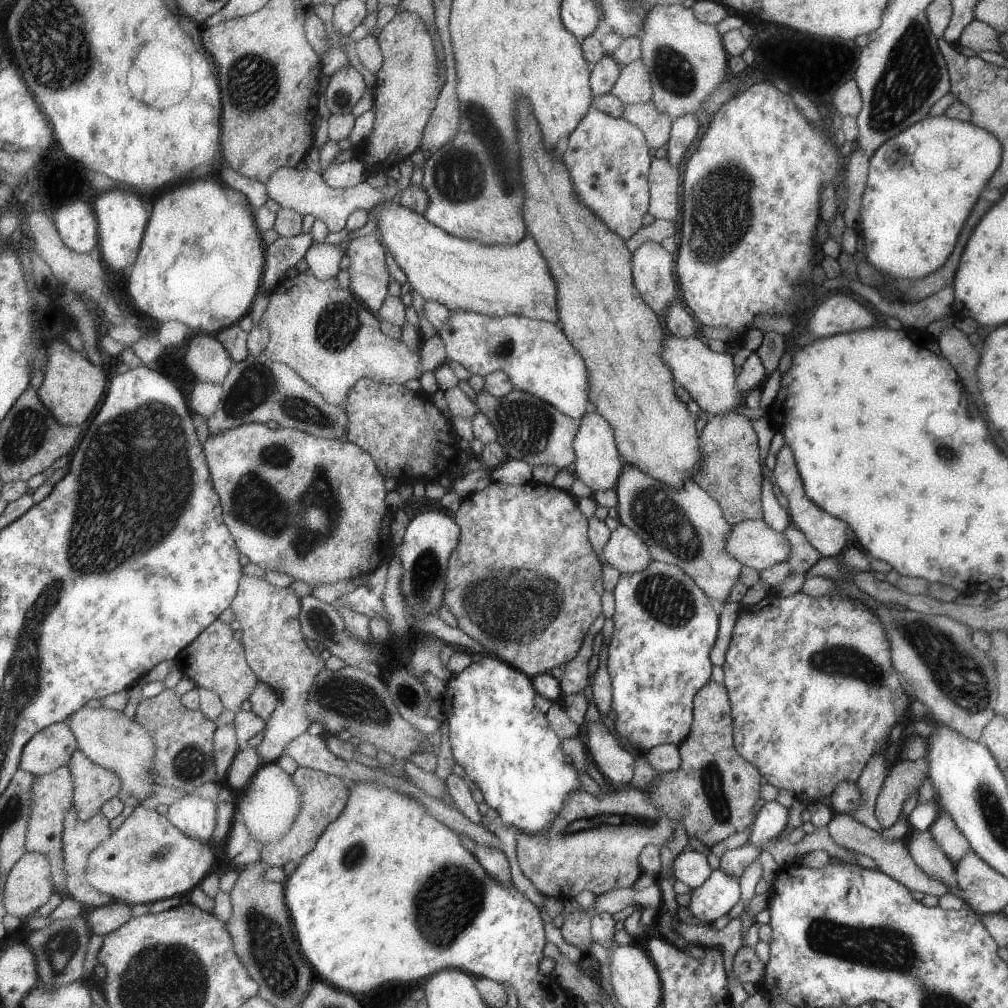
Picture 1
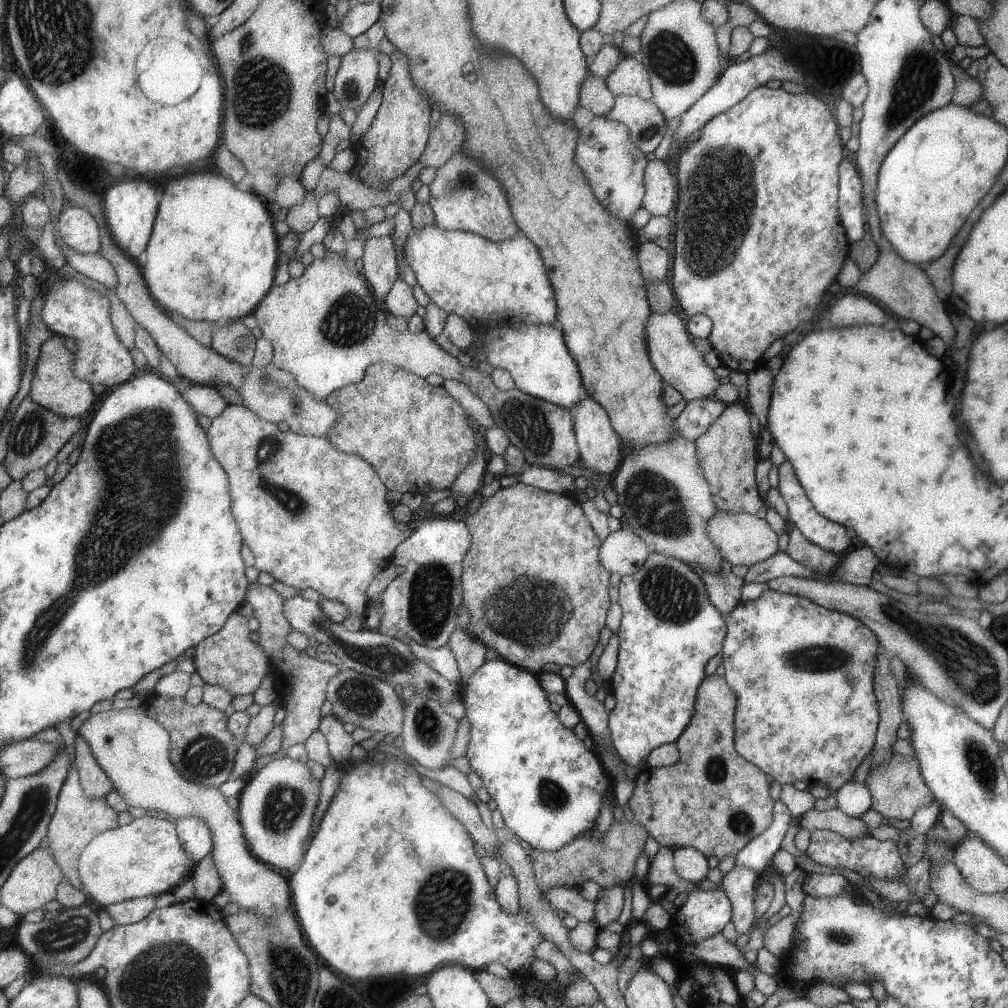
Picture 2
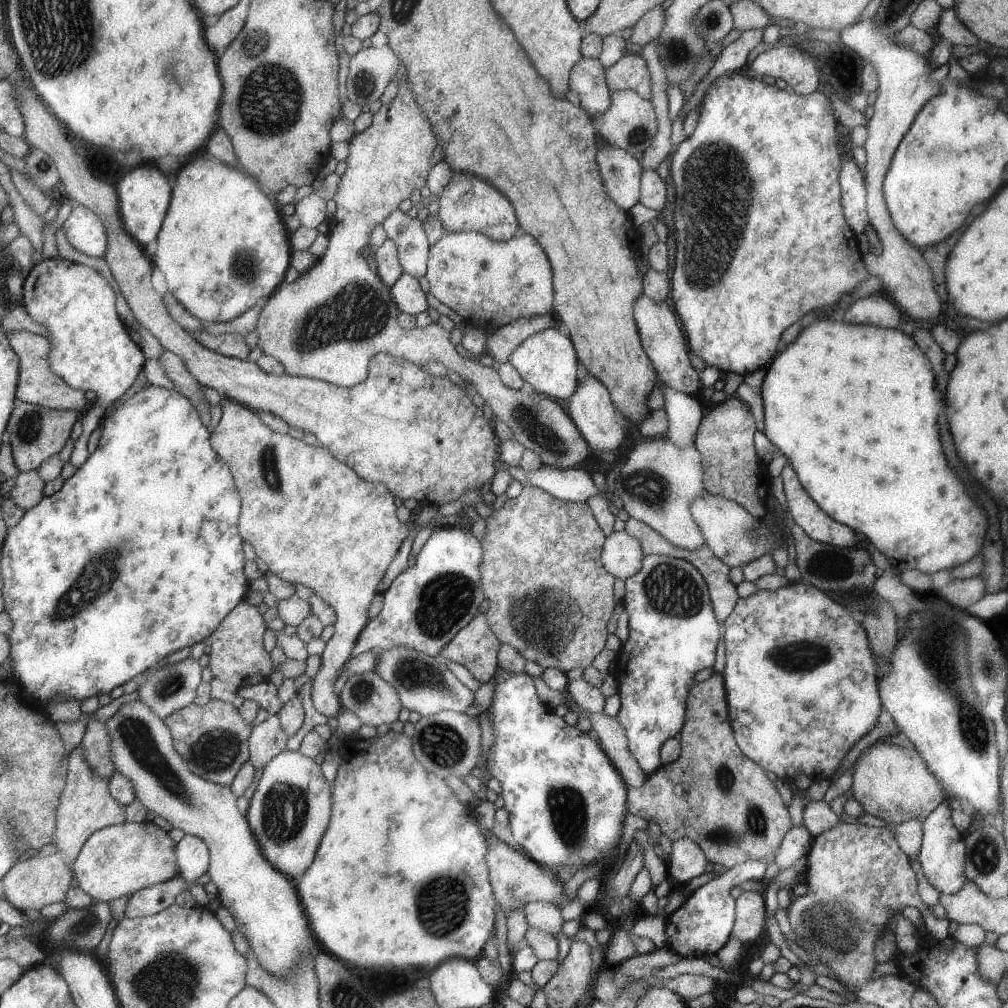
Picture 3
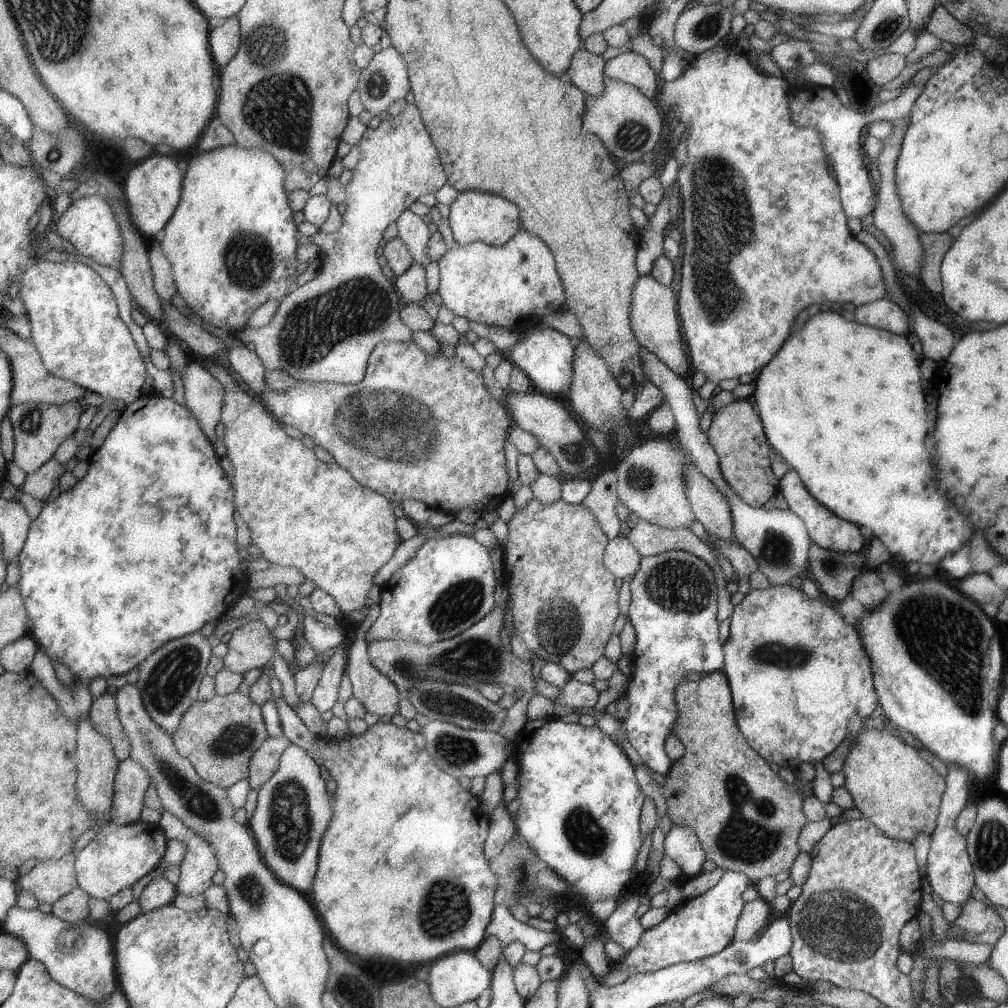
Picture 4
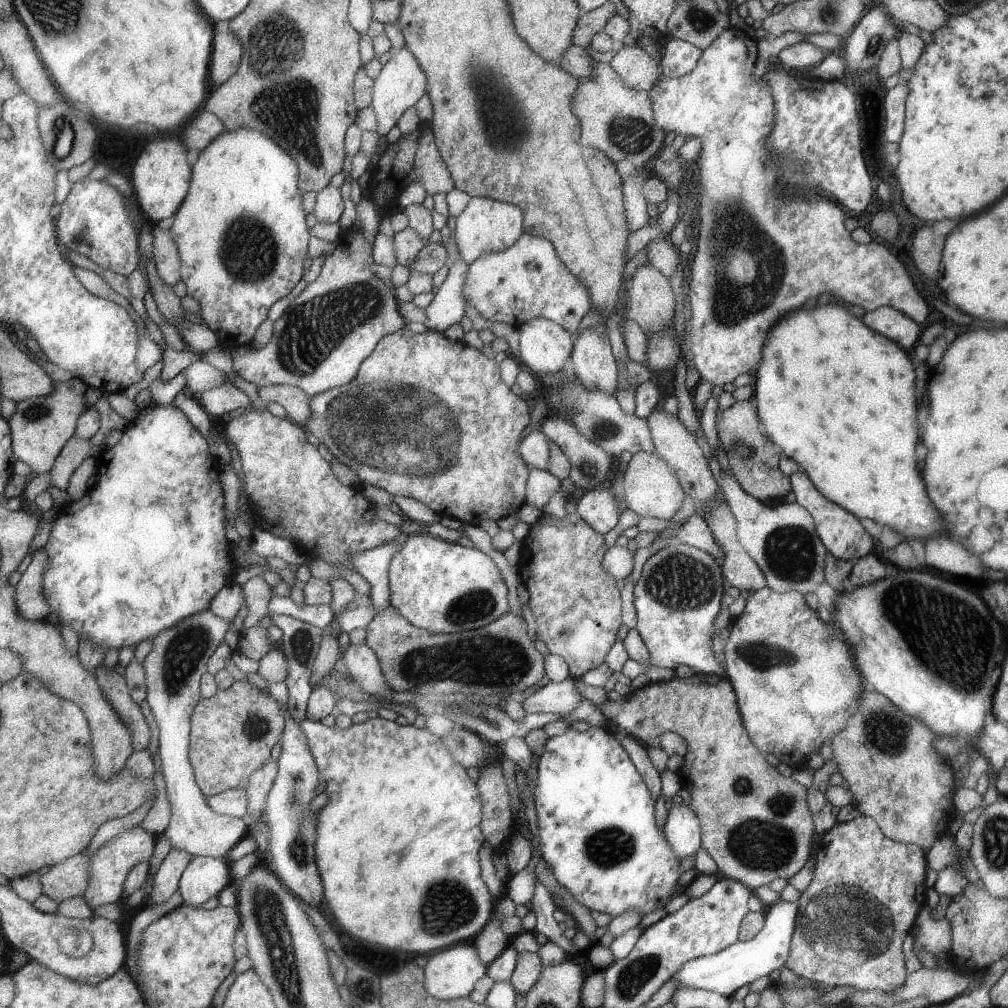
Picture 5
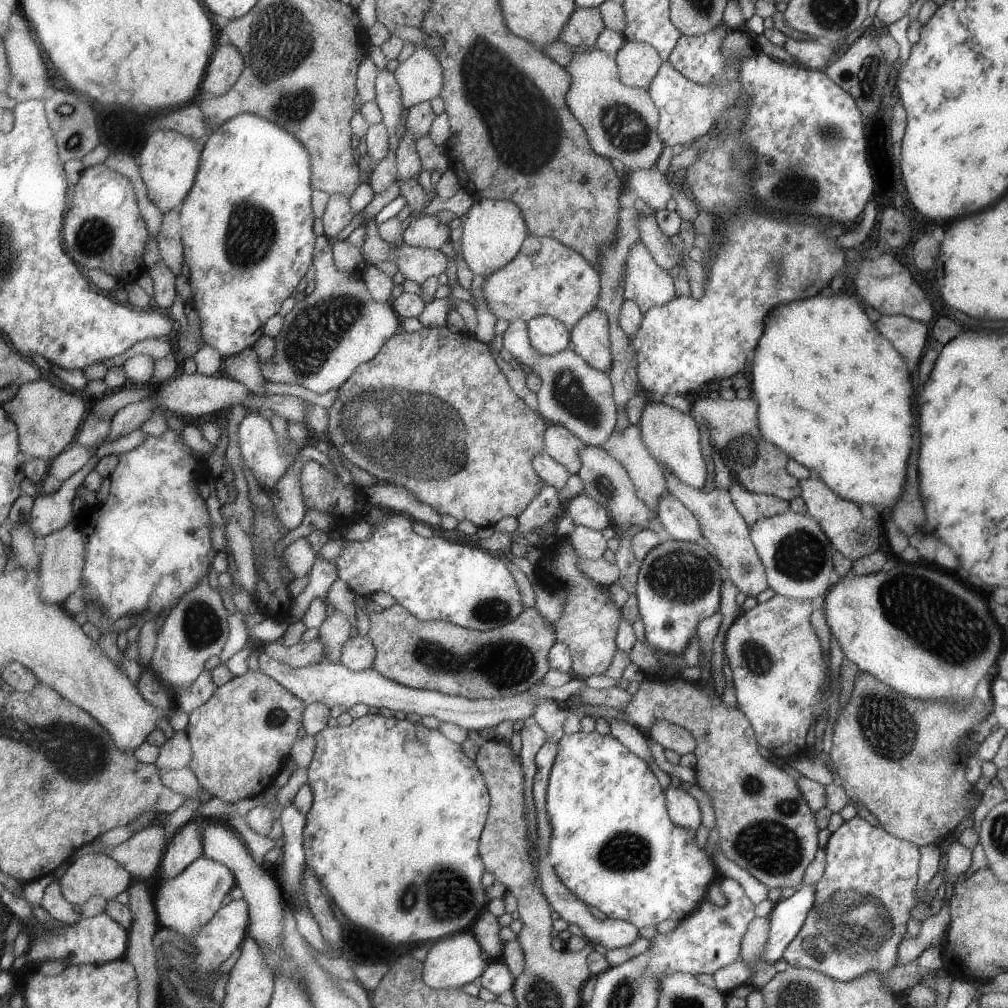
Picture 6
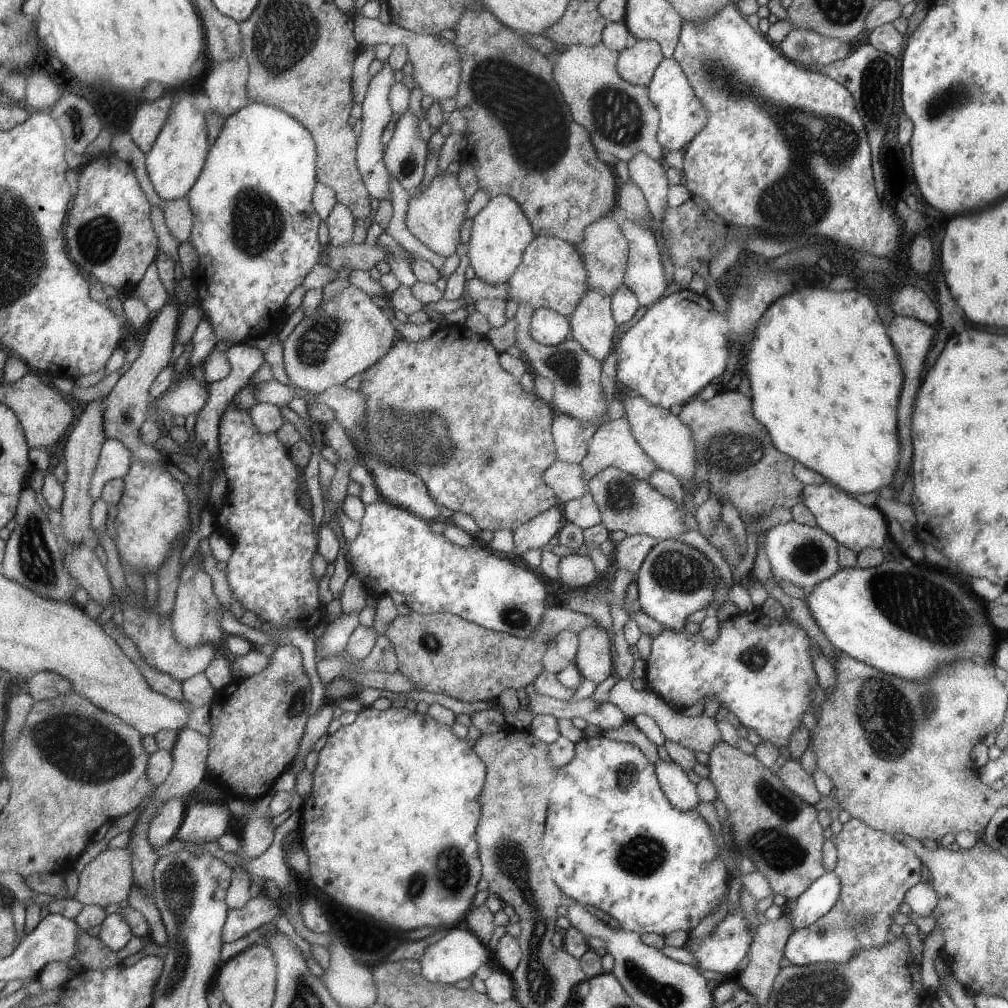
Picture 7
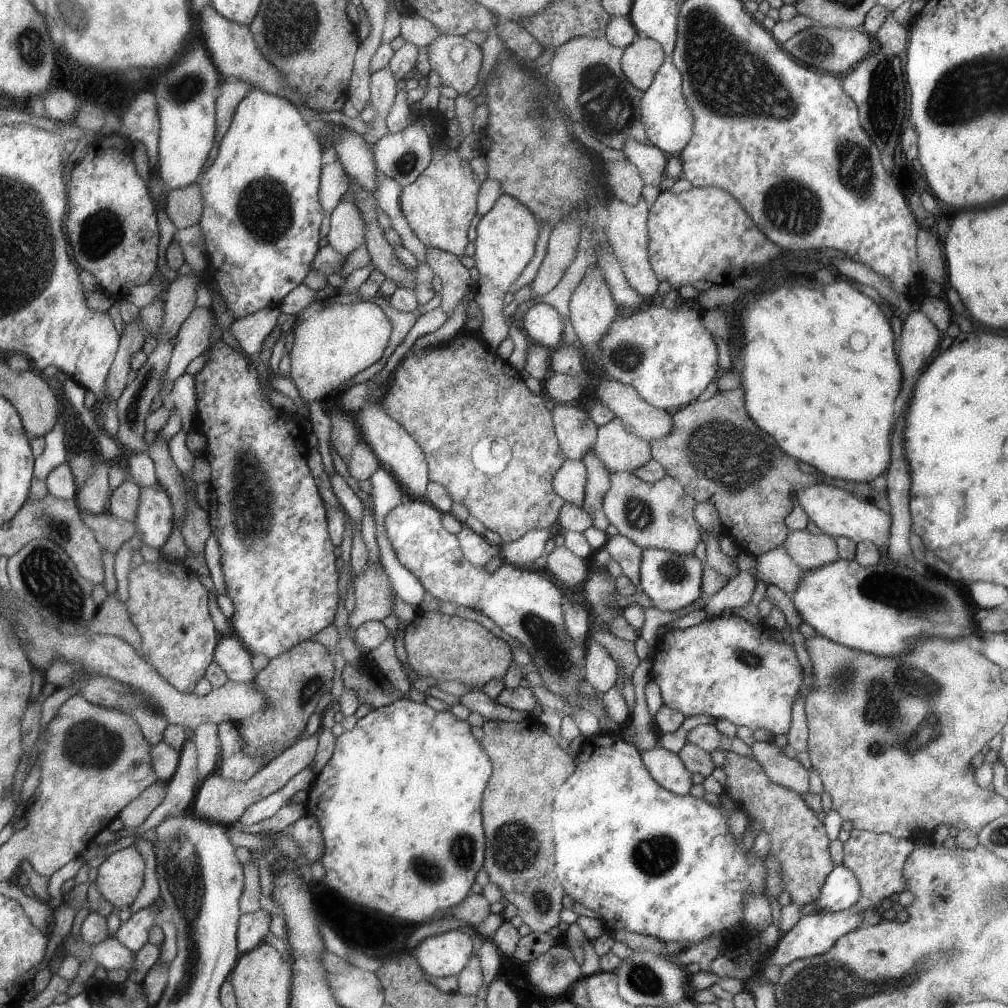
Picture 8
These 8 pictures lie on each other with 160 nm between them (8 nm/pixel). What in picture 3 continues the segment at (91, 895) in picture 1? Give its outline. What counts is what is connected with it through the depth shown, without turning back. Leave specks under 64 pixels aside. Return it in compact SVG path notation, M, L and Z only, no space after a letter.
M82 744L70 752L68 759L70 760L70 771L58 808L56 840L53 843L57 847L57 852L65 853L73 862L79 856L87 839L95 831L125 823L125 807L111 794L110 780L99 776L91 768Z

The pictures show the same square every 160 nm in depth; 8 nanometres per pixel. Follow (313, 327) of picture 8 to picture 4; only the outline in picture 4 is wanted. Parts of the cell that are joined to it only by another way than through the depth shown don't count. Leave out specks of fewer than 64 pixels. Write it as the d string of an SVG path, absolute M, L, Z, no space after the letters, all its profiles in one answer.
M408 104L407 108L403 111L403 114L400 114L399 116L391 117L387 114L383 116L381 124L376 129L373 130L368 128L366 130L365 136L360 142L360 149L361 160L353 169L353 178L348 185L343 186L337 178L329 177L327 196L334 203L346 204L347 209L343 214L343 224L332 238L332 245L327 247L322 253L321 266L319 267L316 277L308 283L295 288L295 290L284 297L282 299L283 304L278 306L274 317L268 325L254 329L247 327L237 334L237 337L244 343L252 342L252 344L255 345L255 350L261 357L261 360L263 360L267 371L287 371L294 378L295 382L307 381L308 383L330 382L345 384L361 382L365 378L366 370L370 363L371 353L379 343L382 343L383 341L407 342L412 341L411 338L413 338L411 328L403 322L401 315L403 309L403 296L398 291L395 281L387 278L387 276L383 274L383 268L381 268L381 264L379 264L378 248L381 246L379 242L383 240L383 234L385 234L385 230L391 226L391 222L395 222L395 220L400 217L401 212L405 212L409 206L413 206L413 204L419 200L419 196L429 193L435 195L449 183L448 174L446 173L446 168L443 166L439 149L431 136L429 128L426 126L426 121L422 117L422 112L419 110L417 104Z

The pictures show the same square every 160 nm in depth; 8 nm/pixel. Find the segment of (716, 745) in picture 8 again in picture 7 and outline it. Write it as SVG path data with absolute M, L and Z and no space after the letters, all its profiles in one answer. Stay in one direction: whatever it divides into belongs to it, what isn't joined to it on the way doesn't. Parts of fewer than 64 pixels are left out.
M619 678L609 690L609 703L614 704L624 714L627 720L636 714L646 714L650 716L663 733L665 740L670 740L692 750L693 752L708 752L720 742L720 734L715 719L699 715L695 717L684 717L674 711L669 704L665 704L659 696L651 690L642 689L636 691L631 687L631 683L626 678Z

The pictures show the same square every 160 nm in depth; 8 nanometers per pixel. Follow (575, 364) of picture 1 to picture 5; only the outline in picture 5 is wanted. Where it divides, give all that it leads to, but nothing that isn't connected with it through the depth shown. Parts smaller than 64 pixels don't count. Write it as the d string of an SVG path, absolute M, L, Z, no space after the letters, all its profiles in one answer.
M545 317L521 324L519 354L522 365L539 376L568 367L575 338L567 329Z

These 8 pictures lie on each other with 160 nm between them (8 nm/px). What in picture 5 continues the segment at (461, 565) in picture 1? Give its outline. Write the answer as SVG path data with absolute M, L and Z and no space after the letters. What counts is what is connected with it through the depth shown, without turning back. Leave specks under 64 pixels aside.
M575 512L561 519L542 515L521 542L521 559L517 566L521 583L529 590L529 606L535 614L537 636L545 643L549 653L565 660L570 676L574 679L581 678L605 661L611 644L616 641L615 632L621 624L619 590L615 588L615 578L609 576L602 567L606 551L603 535L595 532Z

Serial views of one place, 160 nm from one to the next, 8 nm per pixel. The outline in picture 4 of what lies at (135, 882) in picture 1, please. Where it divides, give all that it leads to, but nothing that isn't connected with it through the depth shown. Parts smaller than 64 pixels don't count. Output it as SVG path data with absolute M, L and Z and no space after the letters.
M139 821L126 825L109 822L77 855L78 881L91 897L109 900L159 867L167 852L167 836L158 825Z

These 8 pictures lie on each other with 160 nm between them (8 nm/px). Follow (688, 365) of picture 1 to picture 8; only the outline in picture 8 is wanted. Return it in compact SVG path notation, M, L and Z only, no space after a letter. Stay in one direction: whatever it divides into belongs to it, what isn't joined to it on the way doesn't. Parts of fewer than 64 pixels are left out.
M642 196L634 205L613 197L605 206L608 214L608 221L602 229L602 235L607 240L609 250L616 256L616 261L621 267L624 279L627 284L640 296L651 296L657 290L658 278L653 272L650 264L648 250L649 236L646 220L649 216L649 209Z

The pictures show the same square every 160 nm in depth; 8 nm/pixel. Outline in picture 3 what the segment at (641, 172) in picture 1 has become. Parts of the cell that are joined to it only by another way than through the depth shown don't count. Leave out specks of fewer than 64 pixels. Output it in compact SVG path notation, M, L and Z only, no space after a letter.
M605 142L600 144L597 163L609 196L622 209L629 210L640 195L640 164L631 153Z

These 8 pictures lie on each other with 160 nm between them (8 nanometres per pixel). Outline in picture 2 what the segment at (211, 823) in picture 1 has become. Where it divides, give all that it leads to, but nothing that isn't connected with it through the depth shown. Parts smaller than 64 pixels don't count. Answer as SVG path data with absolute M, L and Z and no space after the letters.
M185 817L175 820L178 825L178 835L183 848L200 863L214 850L214 834L210 824L199 817Z

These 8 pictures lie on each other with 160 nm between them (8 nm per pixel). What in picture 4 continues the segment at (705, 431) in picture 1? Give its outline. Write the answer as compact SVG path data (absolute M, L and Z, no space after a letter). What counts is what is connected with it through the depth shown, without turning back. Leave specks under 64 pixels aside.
M733 399L733 402L719 408L711 418L707 430L709 444L718 458L718 467L732 493L749 506L761 506L777 490L777 478L769 468L769 444L763 436L761 424L747 399Z

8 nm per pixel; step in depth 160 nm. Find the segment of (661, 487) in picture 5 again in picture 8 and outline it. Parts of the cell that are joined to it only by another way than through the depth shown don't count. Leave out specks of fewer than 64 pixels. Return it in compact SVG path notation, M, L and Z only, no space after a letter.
M613 417L596 428L593 452L603 461L608 472L633 472L651 459L650 443L628 433L622 420Z

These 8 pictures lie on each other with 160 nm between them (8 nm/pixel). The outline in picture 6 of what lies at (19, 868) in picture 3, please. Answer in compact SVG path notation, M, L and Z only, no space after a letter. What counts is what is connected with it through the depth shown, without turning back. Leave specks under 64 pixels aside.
M98 852L73 859L59 882L67 901L73 906L83 906L94 897L102 897L107 901L115 899L121 892L127 892L130 889L134 877L110 854Z

